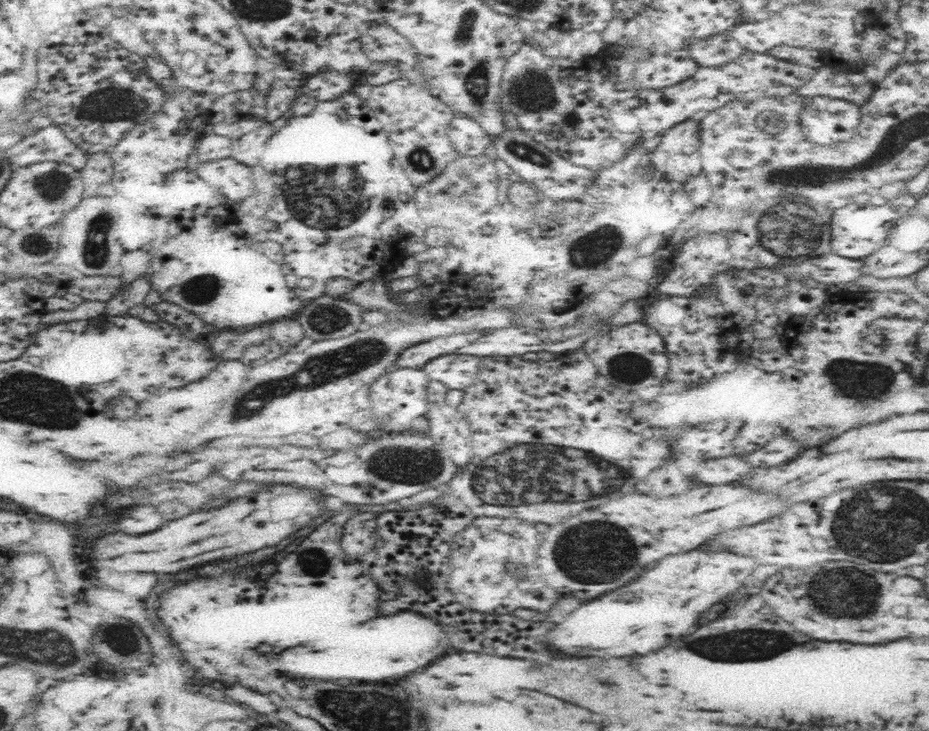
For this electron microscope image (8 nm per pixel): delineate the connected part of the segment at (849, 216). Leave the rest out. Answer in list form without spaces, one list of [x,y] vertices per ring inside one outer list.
[[[878,206],[878,208],[842,208],[836,212],[836,216],[830,212],[830,220],[834,221],[834,230],[832,230],[832,251],[834,254],[844,258],[863,258],[864,256],[870,256],[873,252],[876,252],[876,248],[880,248],[884,242],[884,236],[887,236],[886,230],[890,228],[890,218],[894,218],[894,214],[890,216],[890,208],[888,206]]]

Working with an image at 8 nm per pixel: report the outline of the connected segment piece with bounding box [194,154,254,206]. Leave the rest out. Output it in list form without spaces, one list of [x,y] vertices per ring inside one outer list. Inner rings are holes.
[[[224,154],[214,161],[194,165],[196,173],[212,188],[220,191],[234,206],[252,195],[252,169]]]

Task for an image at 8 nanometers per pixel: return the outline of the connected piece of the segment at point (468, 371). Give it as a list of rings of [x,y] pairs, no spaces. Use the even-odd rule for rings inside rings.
[[[450,353],[429,360],[422,368],[428,380],[438,381],[449,390],[464,391],[474,382],[483,360],[484,357]]]

